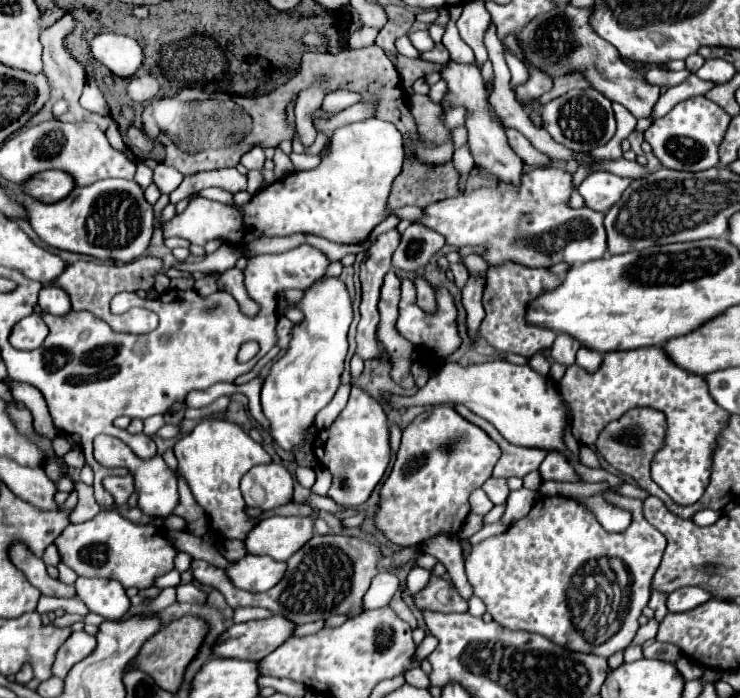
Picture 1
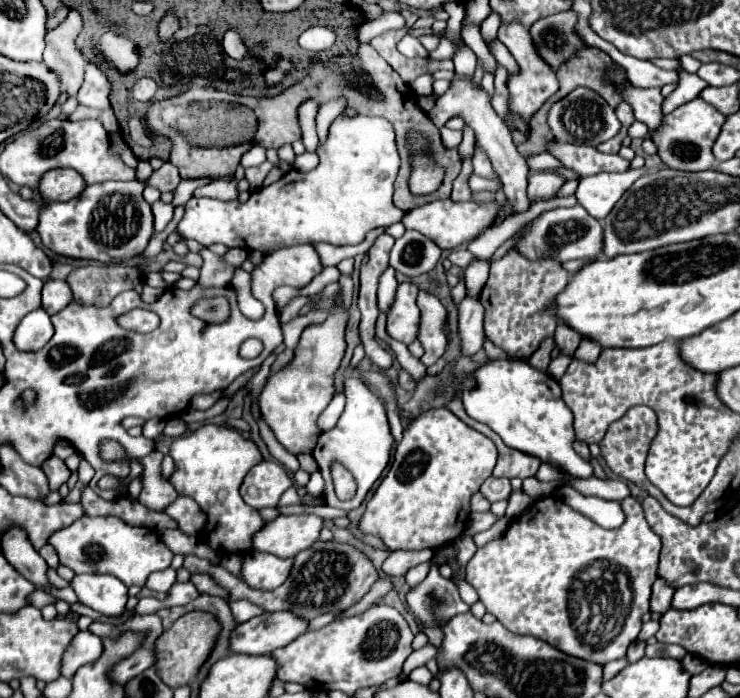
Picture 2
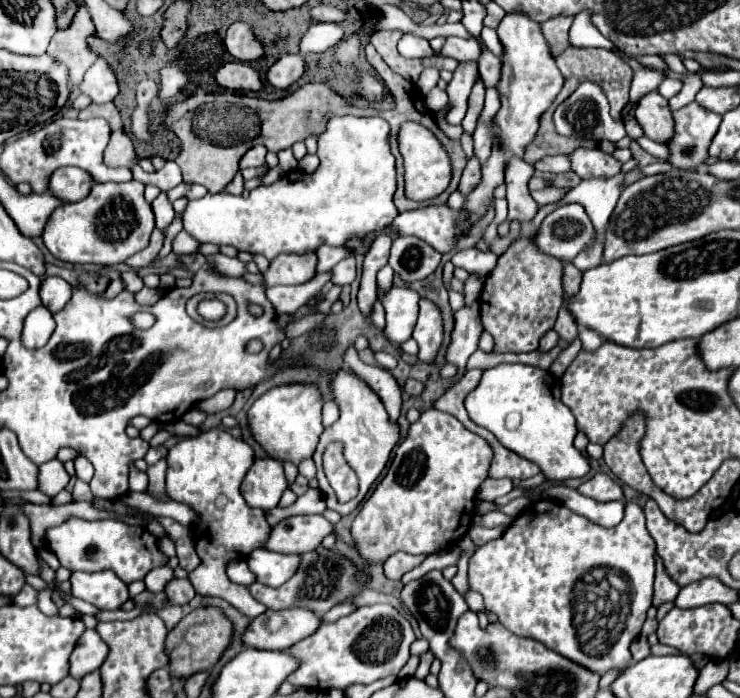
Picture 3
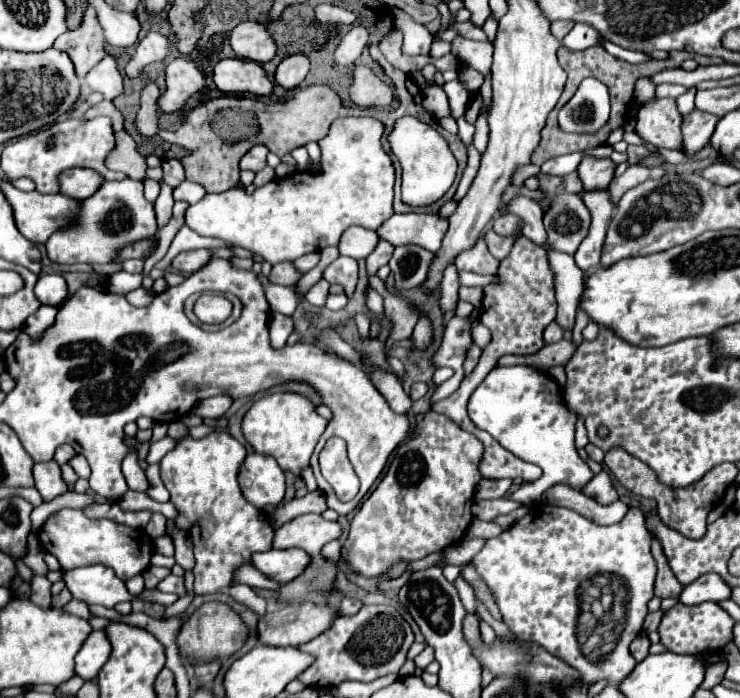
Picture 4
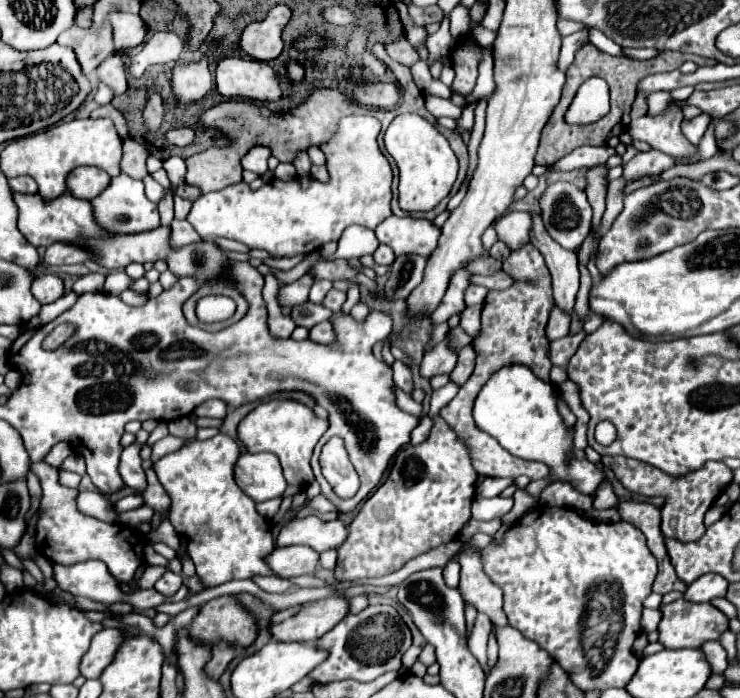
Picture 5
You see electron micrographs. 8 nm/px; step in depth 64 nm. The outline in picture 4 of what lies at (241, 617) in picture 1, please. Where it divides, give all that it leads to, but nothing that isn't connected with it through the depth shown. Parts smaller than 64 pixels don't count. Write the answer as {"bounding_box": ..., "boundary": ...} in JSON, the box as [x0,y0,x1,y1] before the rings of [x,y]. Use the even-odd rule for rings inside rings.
{"bounding_box":[160,432,274,616],"boundary":[[[210,432],[200,440],[182,438],[176,448],[162,458],[160,468],[162,482],[170,492],[170,502],[180,510],[176,524],[188,530],[194,542],[194,594],[228,594],[262,616],[266,612],[266,600],[258,598],[248,586],[232,586],[234,570],[240,564],[248,564],[254,552],[270,550],[274,536],[266,514],[248,504],[240,492],[238,474],[244,458],[244,444],[234,440],[228,432]]]}

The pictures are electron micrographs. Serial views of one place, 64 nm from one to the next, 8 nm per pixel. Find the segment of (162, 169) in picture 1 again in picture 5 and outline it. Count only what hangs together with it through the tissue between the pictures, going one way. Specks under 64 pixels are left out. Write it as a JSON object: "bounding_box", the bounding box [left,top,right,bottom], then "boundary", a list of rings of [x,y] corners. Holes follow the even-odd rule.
{"bounding_box":[164,156,186,186],"boundary":[[[172,156],[172,158],[164,160],[164,170],[166,170],[166,174],[168,174],[168,178],[170,178],[170,182],[172,182],[174,186],[178,186],[178,184],[184,184],[186,164],[184,164],[184,160],[182,160],[182,158],[178,158],[178,156]]]}

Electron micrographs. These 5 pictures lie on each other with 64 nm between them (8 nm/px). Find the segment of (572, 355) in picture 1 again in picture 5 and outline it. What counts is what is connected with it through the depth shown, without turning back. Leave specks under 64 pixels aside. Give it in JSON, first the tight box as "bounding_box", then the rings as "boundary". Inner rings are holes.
{"bounding_box":[530,212,580,314],"boundary":[[[532,212],[532,230],[530,230],[530,242],[542,252],[546,266],[552,274],[552,290],[554,290],[554,300],[556,306],[572,314],[578,286],[580,286],[580,270],[578,270],[578,258],[576,252],[560,248],[550,234],[546,232],[540,214]]]}

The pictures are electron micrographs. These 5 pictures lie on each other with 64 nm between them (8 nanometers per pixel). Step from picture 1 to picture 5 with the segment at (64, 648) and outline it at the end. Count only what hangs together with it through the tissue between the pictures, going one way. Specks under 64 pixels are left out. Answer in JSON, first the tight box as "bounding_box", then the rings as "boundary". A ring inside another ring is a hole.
{"bounding_box":[80,628,122,678],"boundary":[[[116,628],[100,630],[92,642],[84,658],[80,660],[80,672],[84,678],[98,678],[102,670],[112,662],[118,646],[122,642],[122,634]]]}

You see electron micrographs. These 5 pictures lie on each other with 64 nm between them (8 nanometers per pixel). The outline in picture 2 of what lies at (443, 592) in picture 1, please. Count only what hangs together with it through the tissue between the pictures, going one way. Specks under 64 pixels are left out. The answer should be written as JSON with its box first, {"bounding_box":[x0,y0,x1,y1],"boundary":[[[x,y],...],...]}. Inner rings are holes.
{"bounding_box":[406,564,470,630],"boundary":[[[436,564],[430,566],[426,580],[408,592],[406,600],[412,614],[422,620],[426,630],[438,630],[442,622],[450,620],[454,614],[470,610],[460,598],[456,584],[442,578]]]}

